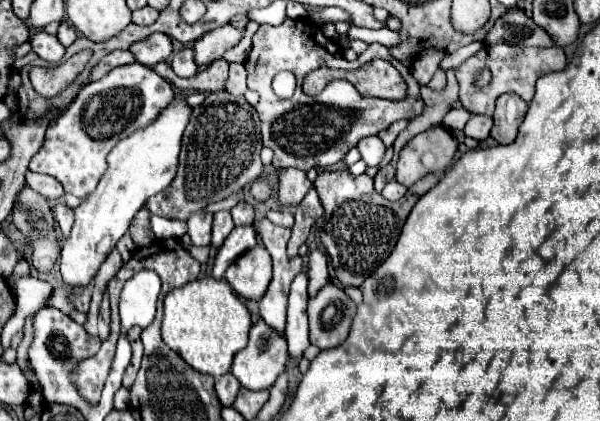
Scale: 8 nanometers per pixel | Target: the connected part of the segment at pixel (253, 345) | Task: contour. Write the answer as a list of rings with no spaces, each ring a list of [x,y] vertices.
[[[259,320],[249,330],[249,344],[235,354],[233,366],[231,366],[231,374],[241,382],[243,388],[247,388],[247,390],[263,390],[263,388],[271,388],[273,386],[277,376],[283,372],[285,364],[287,364],[287,342],[285,342],[285,336],[281,336],[279,332],[269,328],[263,320]]]

